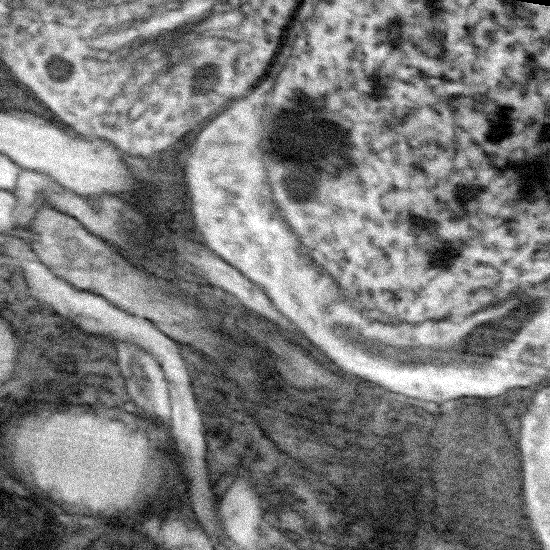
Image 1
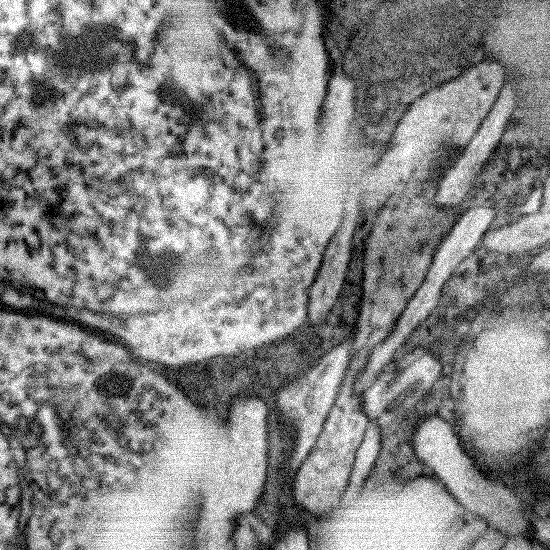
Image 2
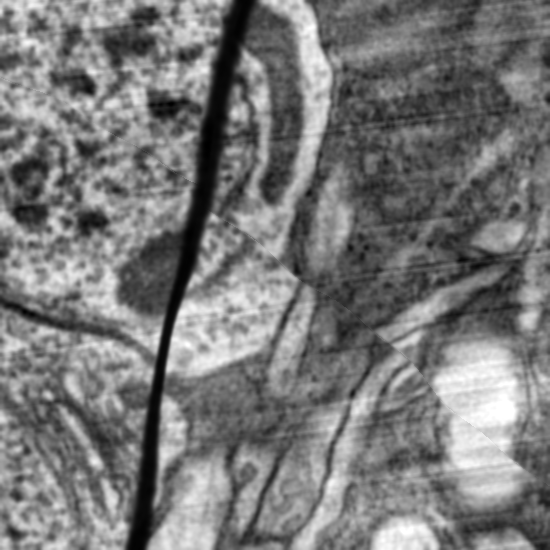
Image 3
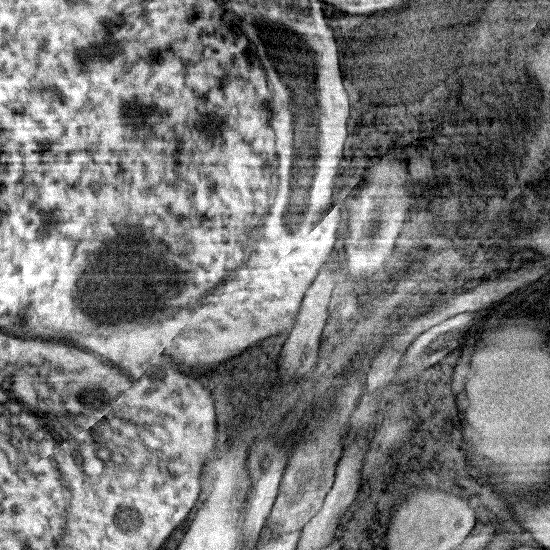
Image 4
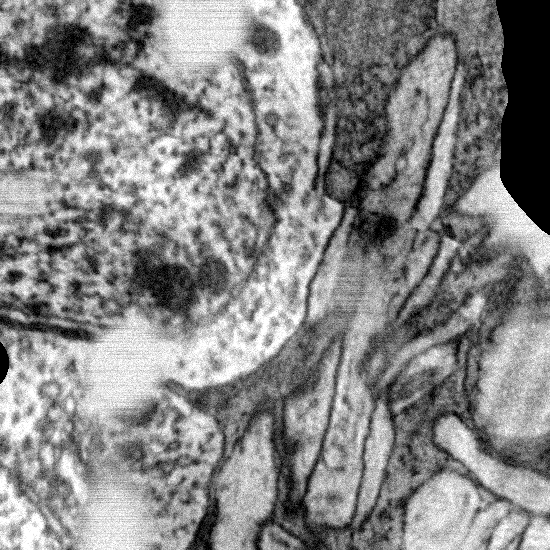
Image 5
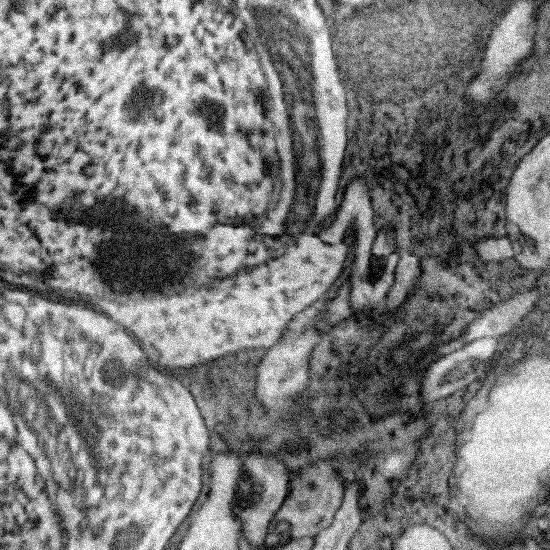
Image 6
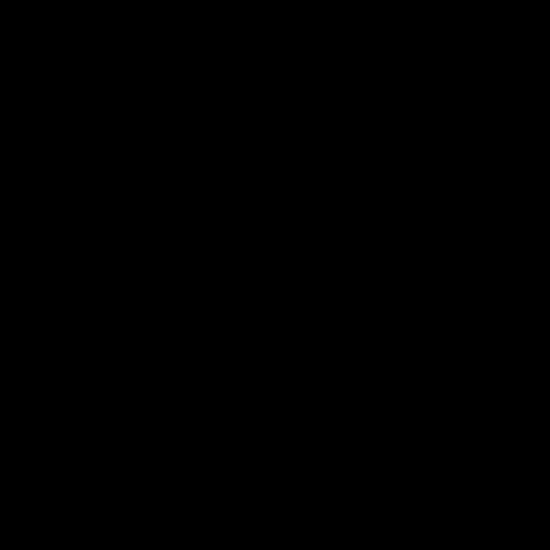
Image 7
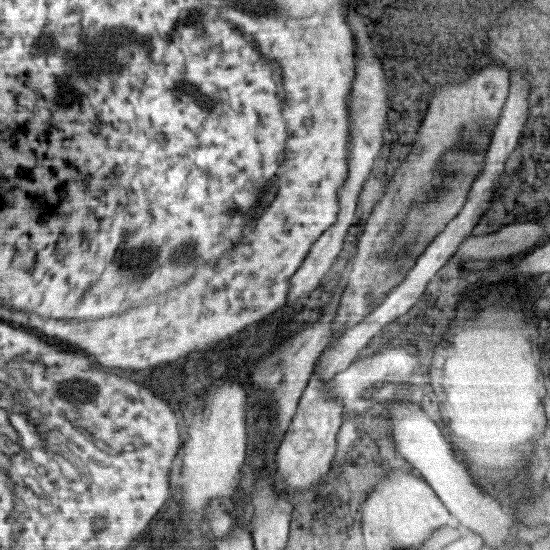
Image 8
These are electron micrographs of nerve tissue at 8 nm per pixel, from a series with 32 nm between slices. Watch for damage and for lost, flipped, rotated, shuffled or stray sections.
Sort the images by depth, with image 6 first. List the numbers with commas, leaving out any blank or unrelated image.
6, 4, 3, 1, 5, 2, 8

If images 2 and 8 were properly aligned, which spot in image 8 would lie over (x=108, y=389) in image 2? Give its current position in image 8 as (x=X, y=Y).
(x=74, y=396)

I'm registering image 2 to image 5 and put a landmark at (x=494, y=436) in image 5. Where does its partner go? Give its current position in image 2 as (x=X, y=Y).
(x=475, y=448)

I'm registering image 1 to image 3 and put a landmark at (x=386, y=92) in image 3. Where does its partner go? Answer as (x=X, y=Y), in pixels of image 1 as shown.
(x=411, y=446)

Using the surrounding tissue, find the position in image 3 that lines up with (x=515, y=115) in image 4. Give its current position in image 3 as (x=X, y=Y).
(x=474, y=121)

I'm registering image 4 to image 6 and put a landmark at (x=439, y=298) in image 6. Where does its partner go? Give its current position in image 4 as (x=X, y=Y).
(x=436, y=275)

